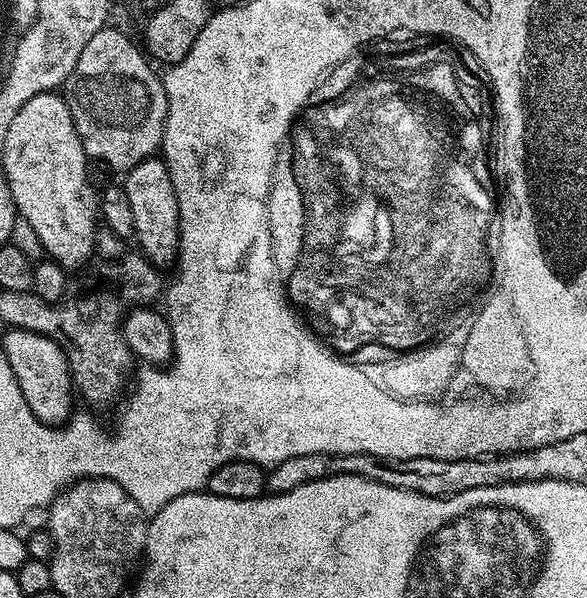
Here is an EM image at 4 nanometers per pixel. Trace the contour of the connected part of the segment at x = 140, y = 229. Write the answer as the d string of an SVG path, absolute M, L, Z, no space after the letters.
M153 156L142 160L133 170L127 171L123 178L122 185L126 197L130 199L130 208L134 211L134 238L140 241L139 253L158 268L171 267L180 247L180 217L174 180L170 180L170 172L163 157Z

